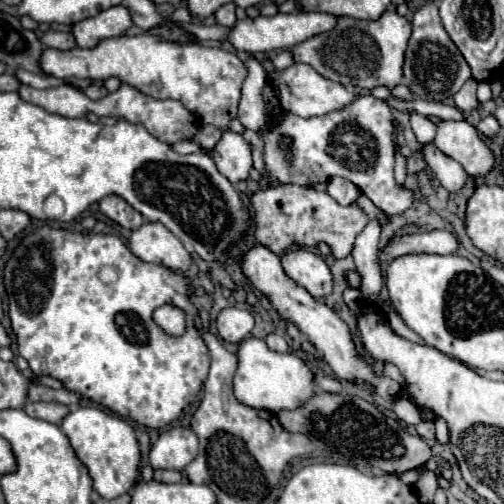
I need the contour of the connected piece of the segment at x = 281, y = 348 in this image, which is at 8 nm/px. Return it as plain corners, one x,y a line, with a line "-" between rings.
268,334
266,336
266,344
268,344
268,348
270,350
274,350
274,352
288,352
288,342
280,336
280,334

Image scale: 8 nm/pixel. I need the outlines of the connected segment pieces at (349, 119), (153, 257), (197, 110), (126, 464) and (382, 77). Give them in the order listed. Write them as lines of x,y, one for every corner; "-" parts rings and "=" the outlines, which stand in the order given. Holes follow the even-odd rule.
358,96
352,104
348,104
342,110
334,110
326,116
314,116
314,118
300,118
290,112
280,112
278,118
272,118
270,124
262,130
258,130
260,138
264,140
264,174
260,176
258,184
260,188
270,188
270,180
276,180
278,184
300,184
300,186
314,186
314,184
326,184
334,176
342,176
356,184
362,194
366,194
380,210
386,214
404,214
412,202
414,192
406,186
396,184
394,180
394,144
392,144
392,110
384,100
376,100
374,96
-
280,136
292,136
294,146
292,152
296,156
294,166
288,168
284,162
284,152
278,146
=
144,218
144,224
132,232
128,246
134,256
144,262
164,264
176,272
186,272
190,268
190,254
182,242
166,230
162,224
154,224
=
148,34
132,36
132,38
130,36
108,38
90,50
86,50
86,48
72,48
72,50
44,48
40,64
46,74
52,74
56,78
76,76
76,78
90,78
90,80
106,80
110,76
116,76
118,80
122,80
130,86
136,86
138,90
142,90
144,94
148,94
152,98
174,98
174,100
182,102
202,124
212,124
220,130
226,130
228,122
232,118
236,118
240,88
246,78
246,68
244,68
242,60
232,52
226,52
222,48
206,48
202,44
176,46
174,42
166,42
156,36
148,36
=
80,406
60,422
60,428
68,436
78,460
88,468
90,478
94,480
94,490
102,498
118,498
134,486
140,466
140,448
130,424
100,408
=
388,8
378,20
370,20
366,32
356,32
356,20
340,18
334,30
312,36
310,40
294,46
294,60
310,64
324,78
340,82
344,86
358,84
362,88
372,88
382,84
386,88
392,88
402,78
404,50
410,34
410,22
396,14
394,8
-
370,38
376,42
376,48
372,48

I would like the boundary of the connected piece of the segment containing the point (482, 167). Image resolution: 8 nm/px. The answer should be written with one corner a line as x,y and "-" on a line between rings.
466,120
436,122
434,144
450,158
462,164
470,176
486,176
494,166
494,156
478,138
478,132

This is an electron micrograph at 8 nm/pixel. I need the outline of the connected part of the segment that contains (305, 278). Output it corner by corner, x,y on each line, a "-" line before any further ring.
298,248
282,256
282,266
284,272
314,298
322,298
332,292
332,274
320,256

